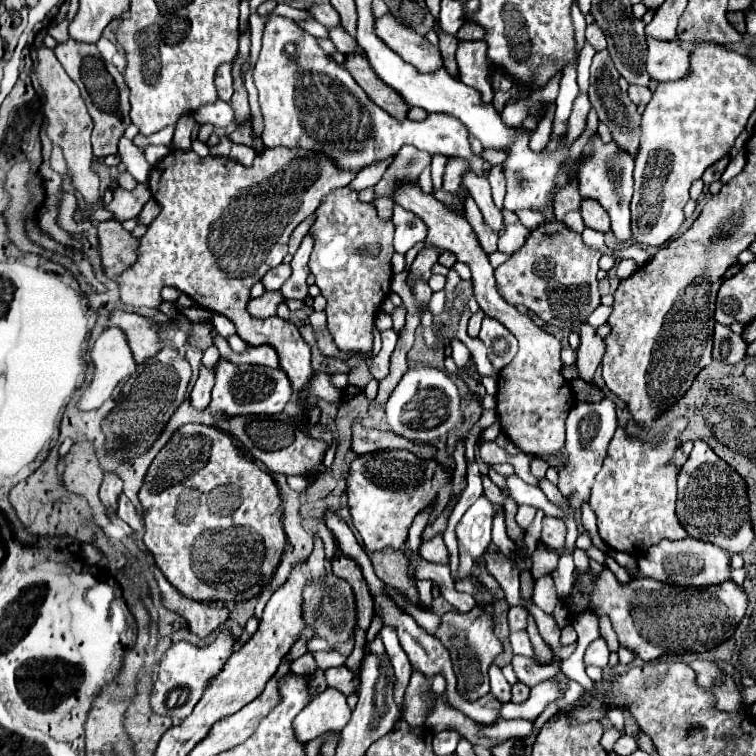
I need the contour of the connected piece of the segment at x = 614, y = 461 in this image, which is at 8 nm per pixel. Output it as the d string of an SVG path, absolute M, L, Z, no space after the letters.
M685 417L681 421L673 421L673 425L669 425L669 429L661 435L659 447L627 437L623 429L617 429L611 439L601 473L597 473L593 483L593 497L589 501L597 515L599 535L611 549L641 557L641 553L647 553L651 545L657 545L657 541L687 537L687 531L679 525L675 515L675 479L679 471L675 465L667 465L677 449L677 437L685 425Z

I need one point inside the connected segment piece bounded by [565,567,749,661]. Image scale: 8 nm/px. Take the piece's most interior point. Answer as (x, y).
(651, 619)

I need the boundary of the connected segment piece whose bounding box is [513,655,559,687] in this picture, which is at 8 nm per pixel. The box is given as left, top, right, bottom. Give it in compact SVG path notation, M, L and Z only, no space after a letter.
M519 655L513 657L513 669L515 669L519 681L525 683L525 685L529 685L529 687L535 687L541 681L559 675L559 669L555 665L549 665L549 669L537 669L535 661L529 661L529 659L519 657Z

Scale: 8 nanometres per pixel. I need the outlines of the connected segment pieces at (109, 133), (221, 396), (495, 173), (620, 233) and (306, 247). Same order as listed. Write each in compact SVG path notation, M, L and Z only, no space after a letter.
M65 41L55 47L55 55L61 61L67 75L79 85L81 97L85 99L87 111L95 123L93 127L93 155L95 157L107 157L117 153L117 143L123 137L125 129L131 125L129 119L129 87L125 85L123 75L113 67L105 65L97 55L97 45L81 43L81 41Z
M219 361L217 381L213 387L213 397L211 397L209 407L215 417L219 413L225 413L229 417L233 415L273 415L273 413L283 411L291 395L293 395L291 383L283 369L269 369L269 367L257 367L257 365L233 365L231 361Z
M491 165L489 167L489 175L487 175L491 189L493 189L493 199L497 207L503 207L503 199L505 199L505 177L503 177L503 167L501 165Z
M597 133L591 137L591 141L595 147L595 155L589 159L579 157L573 165L573 167L577 167L579 191L583 197L595 199L603 205L603 209L611 217L613 235L617 237L617 241L625 243L631 239L629 203L631 203L631 195L633 195L633 159L629 157L629 153L621 153L621 149L617 149L617 145L613 145L613 141L605 145Z
M307 235L303 239L299 251L293 255L293 261L291 261L293 273L291 273L291 277L281 287L281 295L283 295L285 301L289 301L289 299L305 301L307 299L307 295L309 295L309 285L307 285L309 267L307 267L307 261L309 261L311 249L313 249L313 237Z

